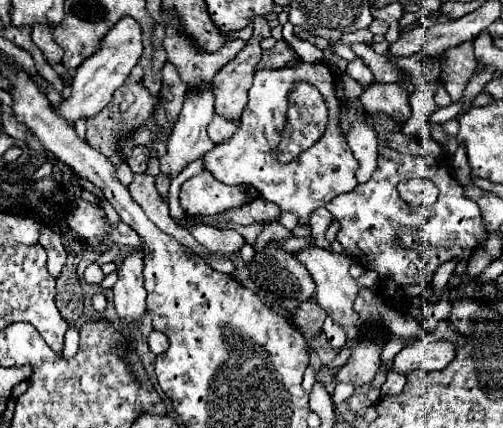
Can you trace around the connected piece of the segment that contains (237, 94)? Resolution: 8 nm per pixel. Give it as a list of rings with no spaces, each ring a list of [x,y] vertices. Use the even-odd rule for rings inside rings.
[[[255,16],[253,24],[253,36],[245,44],[245,48],[227,62],[217,74],[217,114],[239,118],[247,104],[247,92],[251,88],[251,80],[255,74],[255,66],[261,60],[261,40],[271,36],[271,28],[267,24],[265,16]]]

